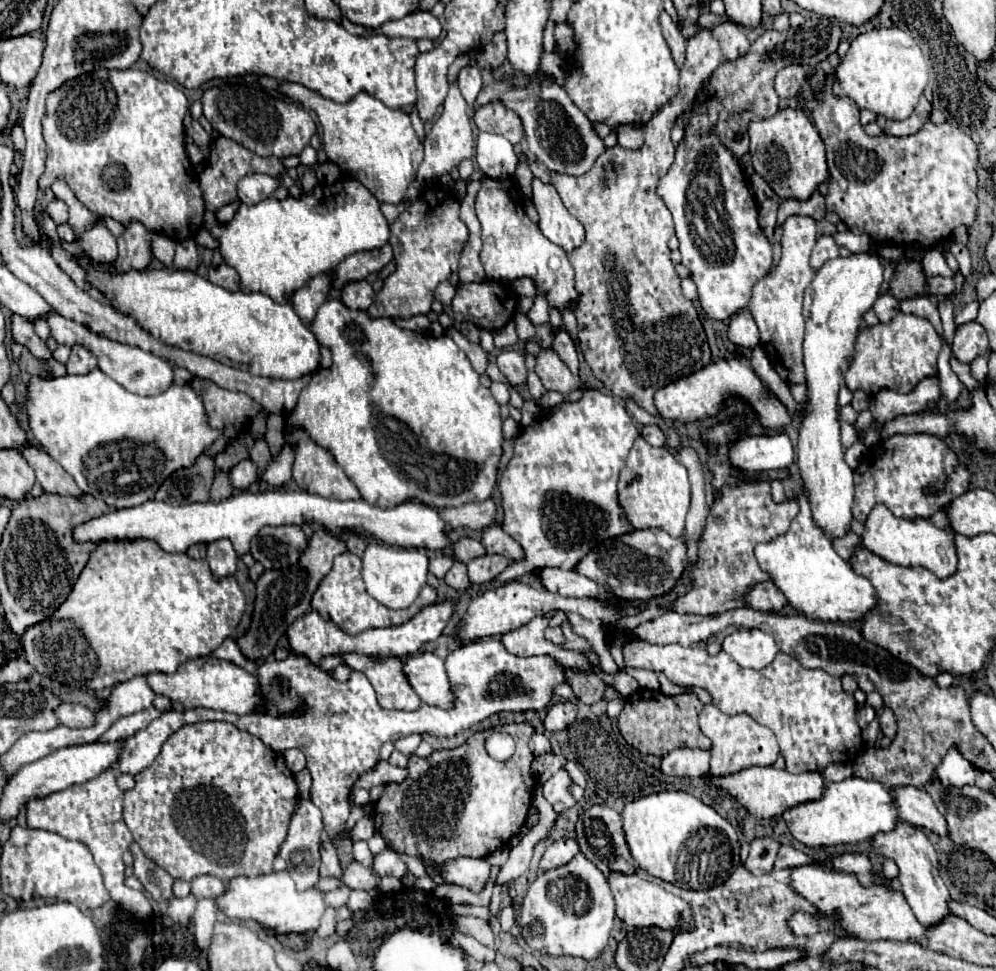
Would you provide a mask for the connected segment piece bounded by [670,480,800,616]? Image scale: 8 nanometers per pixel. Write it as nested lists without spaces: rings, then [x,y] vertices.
[[[742,482],[742,484],[724,484],[720,496],[716,496],[706,528],[698,540],[698,560],[690,568],[690,590],[682,596],[676,596],[670,610],[678,614],[698,614],[698,616],[718,616],[728,610],[744,608],[746,594],[752,586],[770,580],[756,558],[754,546],[762,542],[774,542],[780,534],[786,534],[790,522],[800,512],[800,506],[794,500],[774,502],[770,492],[770,482]]]

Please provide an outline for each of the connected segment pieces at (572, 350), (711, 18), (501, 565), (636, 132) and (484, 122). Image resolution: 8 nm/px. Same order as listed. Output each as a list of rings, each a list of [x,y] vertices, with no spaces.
[[[558,330],[556,332],[552,348],[560,356],[560,360],[570,368],[570,372],[574,376],[578,376],[578,352],[576,352],[576,346],[574,346],[572,338],[564,330]]]
[[[704,8],[702,10],[702,14],[700,14],[700,18],[698,18],[698,26],[700,28],[714,28],[714,26],[718,26],[718,24],[724,24],[724,22],[730,22],[730,18],[724,14],[722,18],[718,16],[718,14],[712,14],[708,8]]]
[[[486,554],[486,556],[474,558],[472,562],[468,562],[468,576],[470,576],[472,584],[488,584],[510,564],[512,564],[512,560],[506,556]]]
[[[634,124],[634,126],[620,126],[616,130],[616,134],[618,134],[618,144],[622,148],[636,150],[638,146],[642,146],[642,132],[640,132],[638,124]]]
[[[490,102],[474,112],[474,122],[484,132],[494,132],[518,144],[524,138],[524,128],[520,116],[506,108],[502,102]]]

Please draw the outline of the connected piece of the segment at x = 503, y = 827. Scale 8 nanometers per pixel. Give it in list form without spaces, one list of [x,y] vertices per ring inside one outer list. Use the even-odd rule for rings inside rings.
[[[518,724],[512,726],[512,732],[516,732],[516,754],[506,762],[496,762],[488,756],[484,748],[484,738],[490,734],[490,730],[474,732],[462,746],[454,750],[440,750],[432,752],[428,758],[410,756],[408,762],[408,778],[400,784],[388,784],[382,798],[374,804],[374,828],[376,834],[384,838],[388,848],[396,850],[398,854],[408,854],[424,862],[428,876],[442,884],[442,876],[438,874],[436,866],[442,866],[448,860],[456,860],[462,856],[470,858],[486,858],[494,850],[506,846],[506,842],[518,834],[520,824],[526,822],[526,814],[530,810],[530,798],[532,788],[536,784],[534,776],[530,774],[530,764],[534,754],[528,748],[528,740],[534,734],[534,728],[530,724]]]

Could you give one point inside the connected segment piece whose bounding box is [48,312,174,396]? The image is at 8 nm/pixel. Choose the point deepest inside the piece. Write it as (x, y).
(140, 372)

